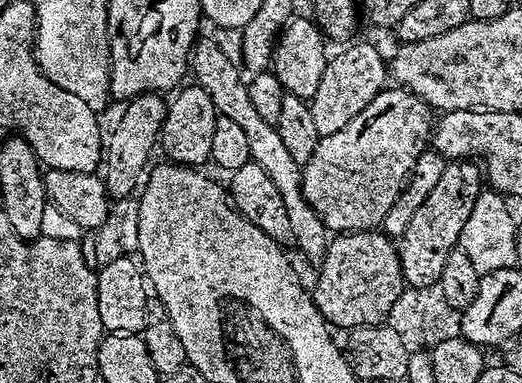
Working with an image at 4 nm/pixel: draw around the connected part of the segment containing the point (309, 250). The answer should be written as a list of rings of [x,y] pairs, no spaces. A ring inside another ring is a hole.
[[[200,38],[192,45],[190,57],[191,79],[199,84],[202,90],[206,90],[206,94],[210,94],[210,102],[214,102],[219,115],[230,118],[230,122],[234,122],[244,131],[250,146],[251,163],[262,166],[262,171],[270,177],[270,182],[274,182],[274,186],[286,206],[286,215],[292,231],[292,244],[295,247],[300,247],[300,252],[306,259],[319,262],[323,260],[328,249],[330,239],[328,227],[322,222],[322,218],[318,218],[318,214],[310,204],[306,202],[302,190],[302,178],[304,177],[302,165],[294,162],[294,158],[290,158],[290,153],[282,142],[282,134],[278,134],[276,127],[270,122],[266,122],[266,118],[259,116],[258,109],[250,102],[245,77],[240,77],[239,71],[241,72],[239,65],[232,64],[231,60],[222,54],[221,49],[212,39]]]

